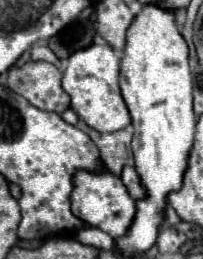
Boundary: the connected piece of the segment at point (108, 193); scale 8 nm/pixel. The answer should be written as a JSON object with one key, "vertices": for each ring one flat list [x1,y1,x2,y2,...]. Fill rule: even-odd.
{"vertices":[[76,170,72,176,72,186,74,188,70,194,70,208,76,218,80,218,88,226,108,232,112,238,124,236,128,232,128,226,132,224,132,218,136,214,136,204,130,198,120,176,116,176,108,170,100,170,100,172]]}

